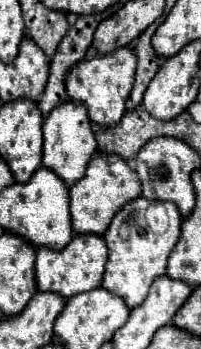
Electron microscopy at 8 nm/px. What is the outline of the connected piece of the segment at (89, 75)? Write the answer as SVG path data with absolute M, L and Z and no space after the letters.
M120 47L118 51L112 51L108 55L94 55L92 59L78 61L66 75L66 91L72 101L80 101L88 107L90 119L98 125L116 125L126 107L126 99L130 95L134 73L136 73L136 55L128 47Z

